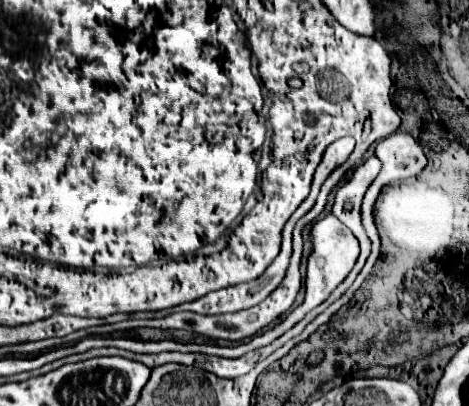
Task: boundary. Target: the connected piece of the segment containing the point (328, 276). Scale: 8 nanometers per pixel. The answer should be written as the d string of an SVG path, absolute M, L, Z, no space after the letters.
M326 215L322 219L318 219L312 227L312 243L314 243L314 251L308 257L308 271L306 271L306 299L304 303L292 311L290 315L286 315L286 319L282 323L278 323L276 327L272 327L270 331L264 331L262 335L254 337L248 343L240 343L234 347L220 347L220 345L196 345L196 343L188 343L188 353L204 353L204 355L216 355L216 357L226 357L226 359L238 359L242 355L246 355L248 351L254 351L258 347L270 345L274 339L278 339L280 335L284 335L288 329L292 329L300 319L304 319L304 315L308 311L312 311L314 307L318 307L322 301L328 299L328 295L346 279L346 275L352 271L358 255L360 255L360 243L354 237L354 233L338 221L338 217L334 215Z

